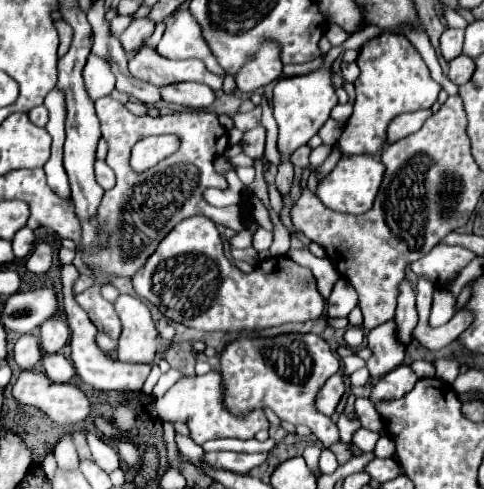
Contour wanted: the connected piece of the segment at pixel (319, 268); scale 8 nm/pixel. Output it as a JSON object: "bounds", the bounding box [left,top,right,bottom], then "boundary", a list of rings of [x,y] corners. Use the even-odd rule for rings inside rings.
{"bounds":[289,247,339,299],"boundary":[[[308,247],[293,253],[293,255],[289,255],[289,257],[295,259],[299,265],[305,265],[305,267],[309,267],[313,271],[313,275],[315,275],[317,280],[317,289],[321,291],[323,299],[327,299],[331,289],[333,289],[333,285],[335,285],[335,281],[339,279],[339,273],[337,273],[335,265],[327,263],[327,259],[319,259],[319,257],[313,255],[308,250]]]}

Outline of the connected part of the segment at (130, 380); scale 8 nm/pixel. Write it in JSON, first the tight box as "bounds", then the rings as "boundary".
{"bounds":[61,265,151,391],"boundary":[[[65,265],[61,269],[61,279],[63,279],[63,307],[65,307],[65,315],[67,315],[67,323],[71,327],[71,361],[75,365],[77,375],[83,379],[83,383],[99,389],[99,391],[139,391],[151,371],[149,365],[131,365],[131,363],[123,363],[117,359],[111,359],[107,353],[103,353],[97,347],[97,329],[93,327],[93,323],[89,321],[89,317],[83,313],[83,309],[75,303],[75,297],[71,293],[71,285],[73,281],[79,277],[77,269],[73,265]]]}

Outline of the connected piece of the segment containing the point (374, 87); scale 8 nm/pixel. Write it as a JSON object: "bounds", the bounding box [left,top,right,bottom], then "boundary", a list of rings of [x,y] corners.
{"bounds":[337,33,441,155],"boundary":[[[381,33],[377,39],[365,43],[357,57],[357,65],[361,69],[361,75],[355,79],[357,101],[353,105],[353,115],[345,123],[345,131],[337,141],[337,147],[341,155],[381,155],[387,139],[385,131],[391,119],[401,113],[431,109],[441,87],[431,79],[431,73],[419,51],[403,35]]]}

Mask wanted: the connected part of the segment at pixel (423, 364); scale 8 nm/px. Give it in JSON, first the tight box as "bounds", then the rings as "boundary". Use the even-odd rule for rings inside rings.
{"bounds":[409,361,435,379],"boundary":[[[413,361],[409,367],[413,369],[413,373],[417,373],[419,379],[421,377],[435,377],[435,367],[429,361]]]}

